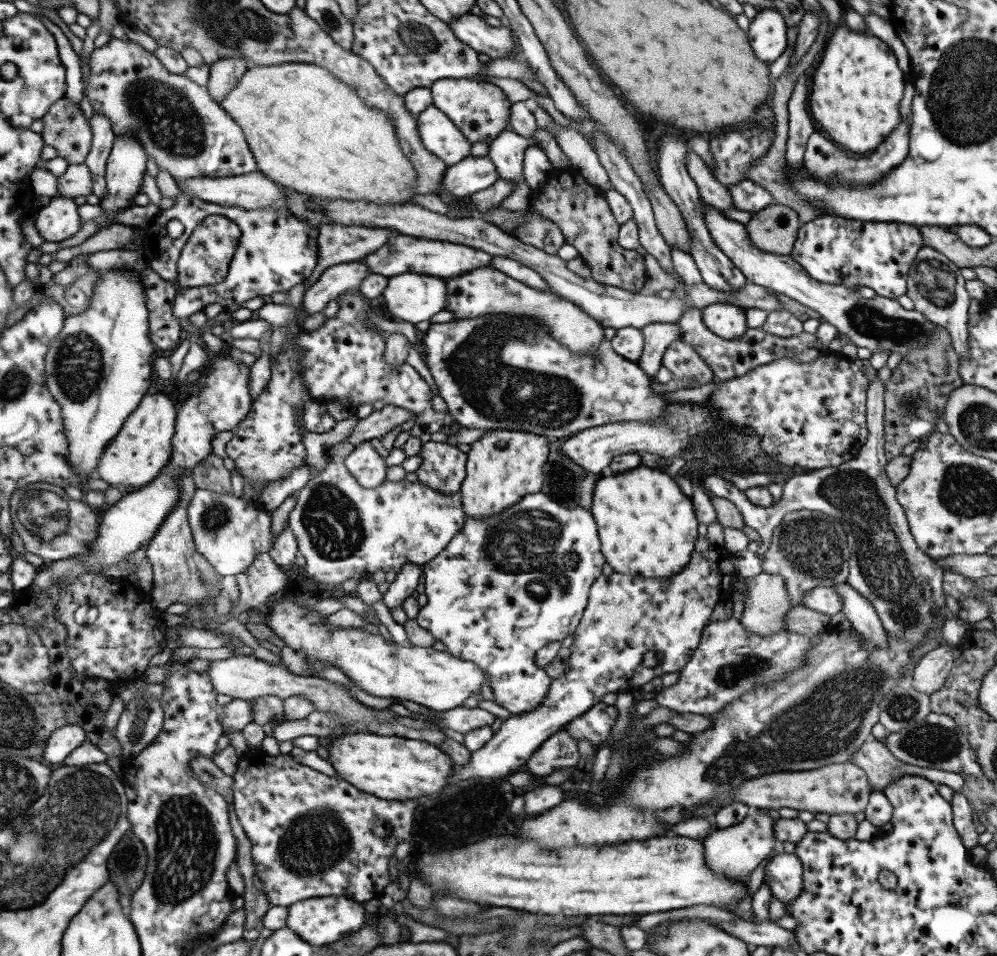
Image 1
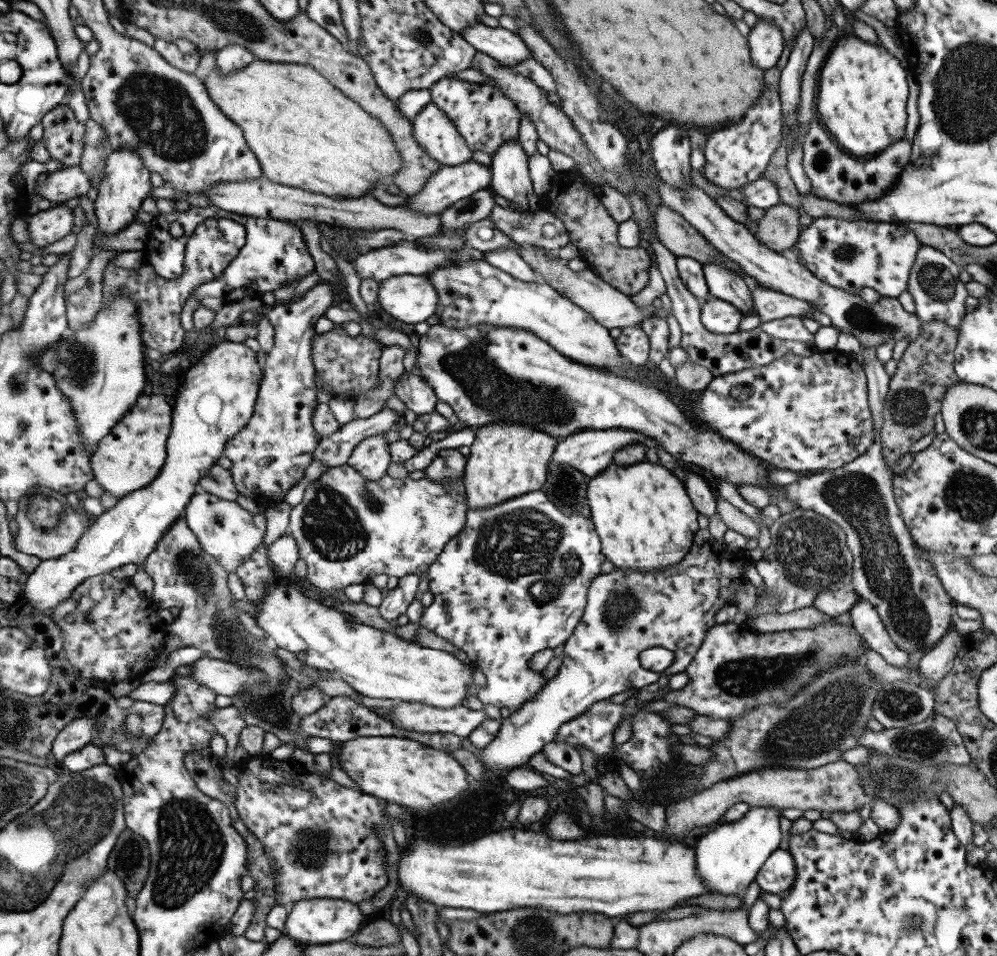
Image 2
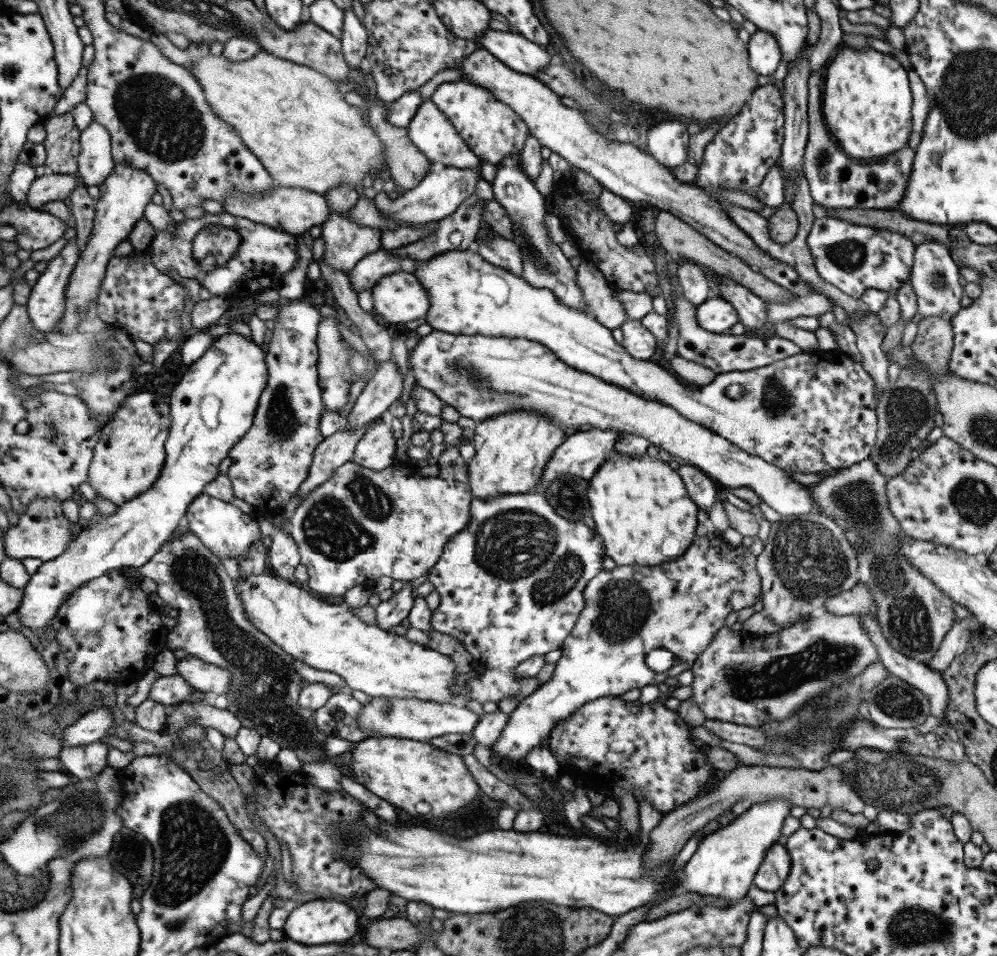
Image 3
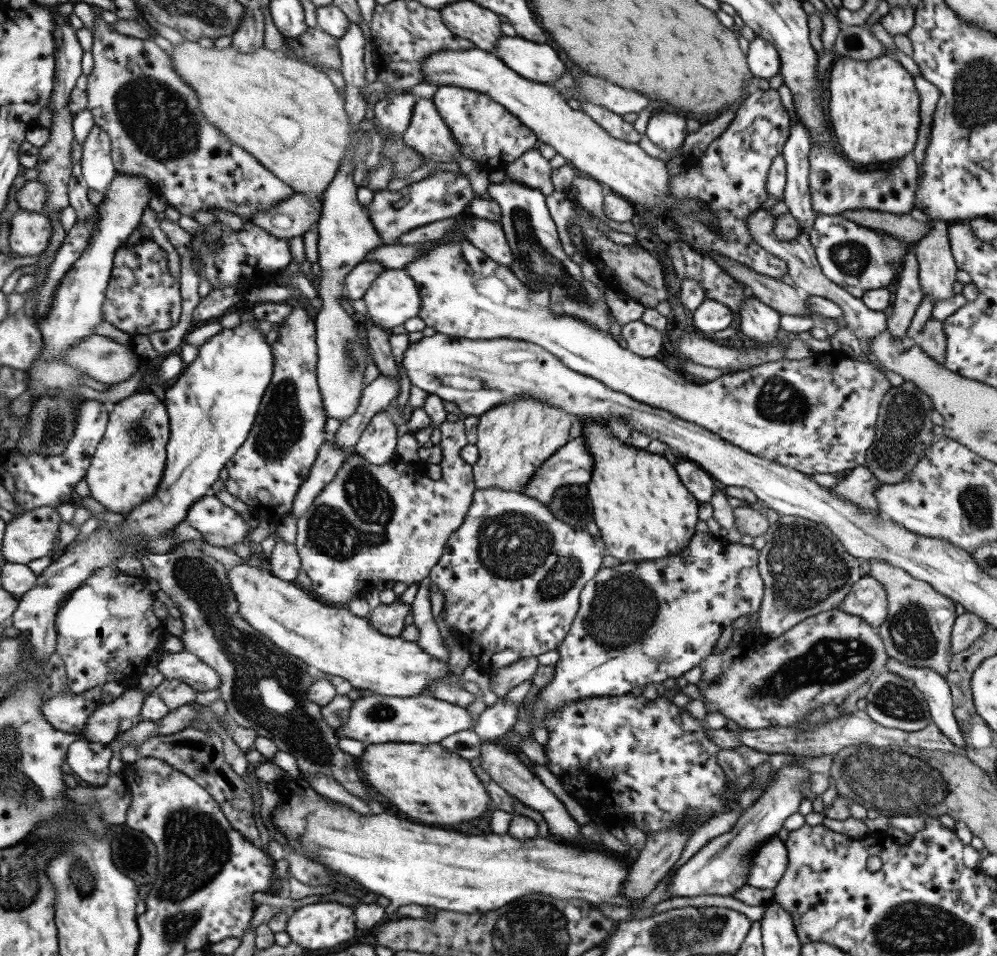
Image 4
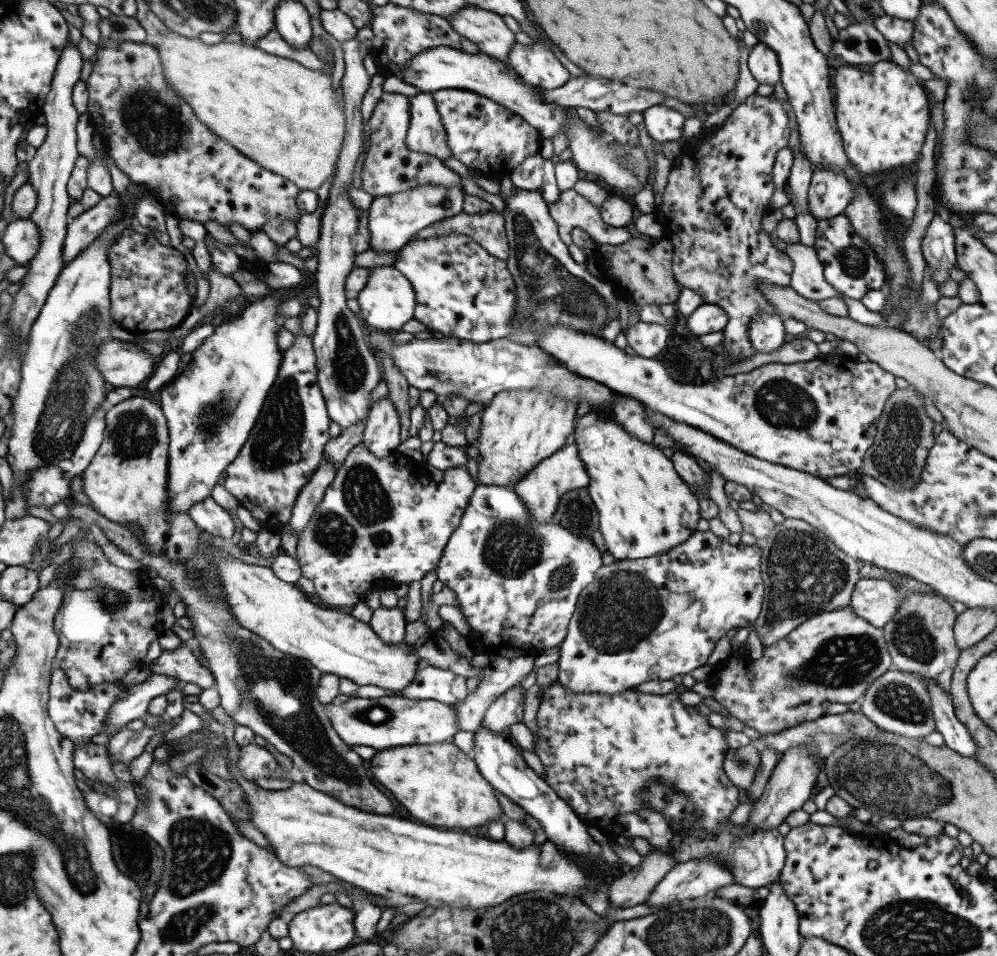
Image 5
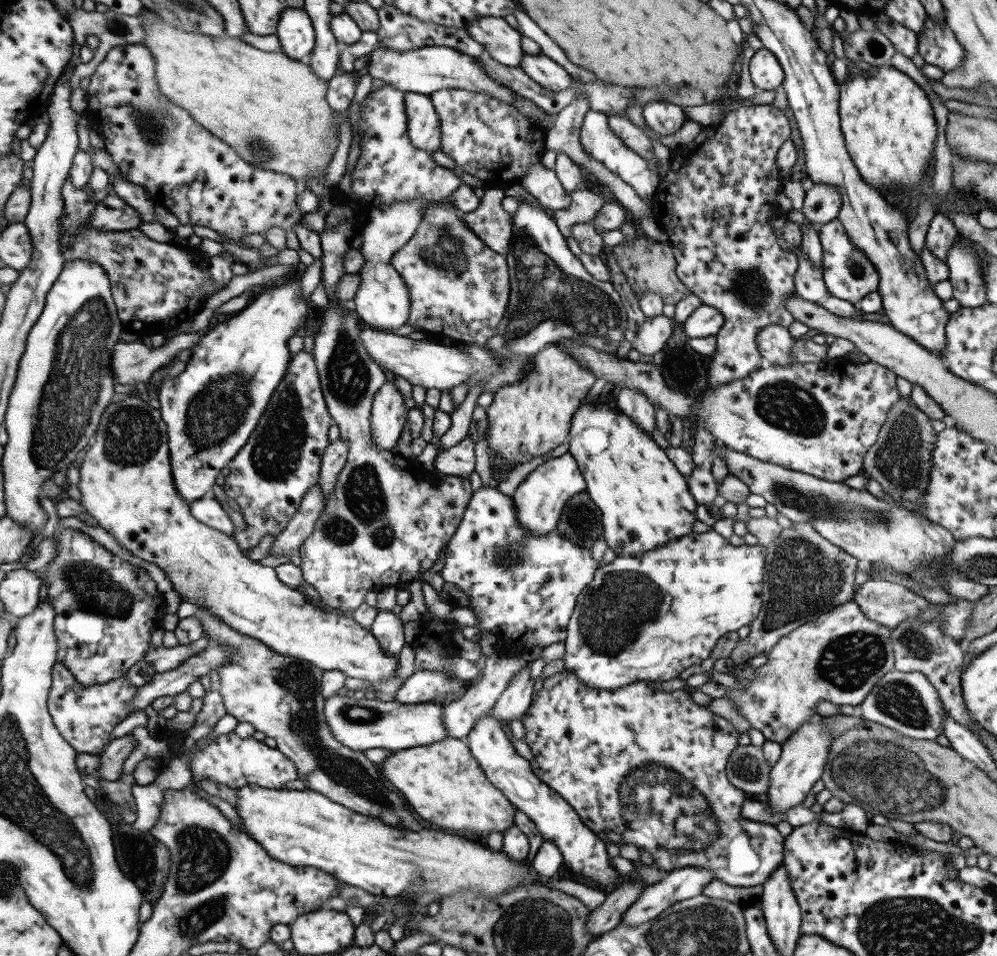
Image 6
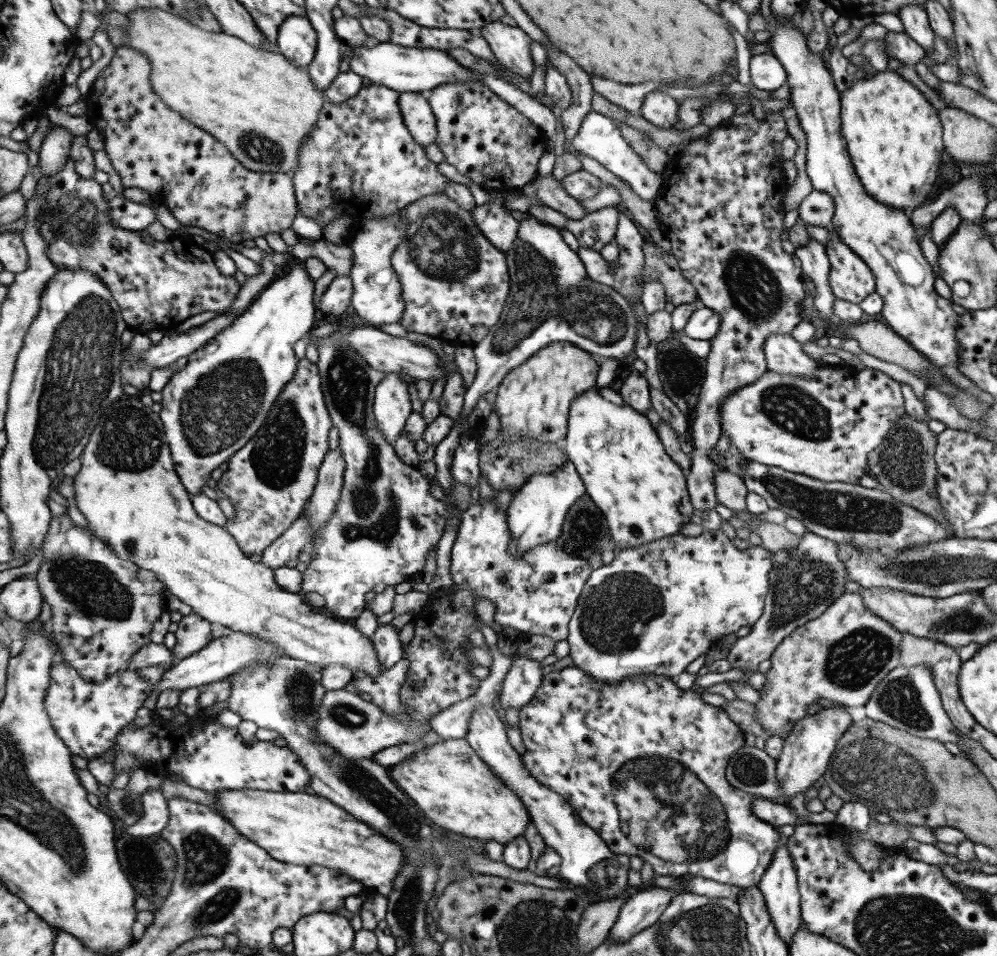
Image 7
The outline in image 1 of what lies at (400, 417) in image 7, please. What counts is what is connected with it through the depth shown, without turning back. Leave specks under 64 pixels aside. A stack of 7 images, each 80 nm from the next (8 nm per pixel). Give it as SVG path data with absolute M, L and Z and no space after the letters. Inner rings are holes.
M369 443L353 446L341 461L361 488L375 488L384 481L385 461Z

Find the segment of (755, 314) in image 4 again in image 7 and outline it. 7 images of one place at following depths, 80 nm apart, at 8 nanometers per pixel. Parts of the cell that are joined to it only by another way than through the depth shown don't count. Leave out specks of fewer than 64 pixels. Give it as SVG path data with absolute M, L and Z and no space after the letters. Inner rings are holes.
M790 334L767 335L763 342L766 368L784 375L810 377L814 375L819 362L808 358L801 345Z

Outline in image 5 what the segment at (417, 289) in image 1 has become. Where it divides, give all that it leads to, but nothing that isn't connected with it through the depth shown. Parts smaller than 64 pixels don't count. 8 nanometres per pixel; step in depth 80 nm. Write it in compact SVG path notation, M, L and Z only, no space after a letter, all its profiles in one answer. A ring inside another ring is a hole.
M376 265L369 270L367 283L355 299L359 303L359 314L357 316L378 331L388 333L400 331L403 324L413 317L413 308L416 302L411 284L393 266Z

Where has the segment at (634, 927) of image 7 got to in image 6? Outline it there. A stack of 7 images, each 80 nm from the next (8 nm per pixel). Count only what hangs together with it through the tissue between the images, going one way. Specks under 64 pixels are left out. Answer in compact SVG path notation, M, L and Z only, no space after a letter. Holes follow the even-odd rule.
M686 866L663 872L659 882L646 885L619 923L630 927L643 924L677 901L693 898L714 879L709 869Z

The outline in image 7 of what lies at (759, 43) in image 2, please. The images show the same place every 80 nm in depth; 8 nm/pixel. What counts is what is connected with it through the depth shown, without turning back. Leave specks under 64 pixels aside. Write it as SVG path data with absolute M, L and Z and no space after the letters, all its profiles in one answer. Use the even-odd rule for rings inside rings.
M766 51L751 56L748 65L751 84L757 90L767 90L771 92L785 84L785 69L771 52Z

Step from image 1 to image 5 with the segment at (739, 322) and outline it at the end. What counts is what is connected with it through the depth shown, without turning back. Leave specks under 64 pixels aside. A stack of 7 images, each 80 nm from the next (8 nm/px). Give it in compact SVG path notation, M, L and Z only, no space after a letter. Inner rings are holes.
M702 303L685 320L686 329L691 334L702 337L705 334L723 331L727 323L725 312L715 304Z

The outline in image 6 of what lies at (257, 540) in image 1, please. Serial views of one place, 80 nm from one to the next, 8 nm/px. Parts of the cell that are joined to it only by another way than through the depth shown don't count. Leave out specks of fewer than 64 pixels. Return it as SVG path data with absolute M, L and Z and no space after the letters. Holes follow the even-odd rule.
M207 495L199 500L194 500L188 504L190 513L195 520L202 522L205 526L213 528L231 536L235 527L231 523L227 513L223 510L221 503L216 501L210 495Z

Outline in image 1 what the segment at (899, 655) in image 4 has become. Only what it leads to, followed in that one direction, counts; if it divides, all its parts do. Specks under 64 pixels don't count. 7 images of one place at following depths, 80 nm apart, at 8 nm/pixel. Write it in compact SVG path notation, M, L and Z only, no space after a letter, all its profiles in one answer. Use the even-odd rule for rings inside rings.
M873 373L875 379L868 383L866 388L865 419L867 438L860 448L858 455L836 467L825 467L817 470L799 472L782 484L782 493L779 501L766 507L758 507L747 500L745 493L737 489L729 481L717 475L708 475L699 478L699 485L709 494L724 498L732 502L740 512L743 522L753 528L760 536L759 550L765 552L772 530L780 523L785 514L793 511L817 511L832 516L843 528L846 534L849 560L847 560L846 583L866 598L874 608L880 623L885 631L905 639L913 646L919 646L929 631L934 631L938 620L934 618L937 611L942 611L945 601L942 592L942 568L917 548L911 536L903 508L896 501L894 487L887 480L884 468L887 464L883 450L883 424L884 424L884 384Z

